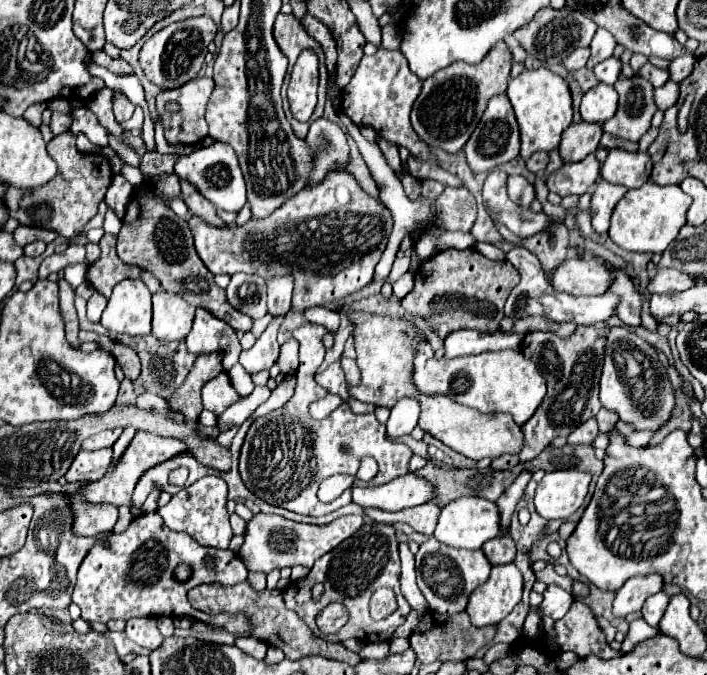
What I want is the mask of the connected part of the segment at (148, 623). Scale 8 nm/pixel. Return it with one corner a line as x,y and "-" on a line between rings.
131,618
131,620
127,620
125,634
129,640
137,642
141,648
147,648
147,650
155,650
163,642
163,636
159,634
153,618

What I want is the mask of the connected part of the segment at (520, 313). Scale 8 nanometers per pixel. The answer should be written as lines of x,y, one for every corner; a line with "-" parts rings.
515,246
513,250
507,252
505,256
507,262
511,262
519,274
521,274
521,282
511,290
507,302
505,302
505,316
509,316
511,320
521,320
527,316
545,316
553,322
573,322
573,324
597,324
607,320
617,306
617,296
605,292
599,296
571,296
571,294
561,294
555,292
549,284
549,280
545,278
545,272
541,268
541,262
537,260
537,256
533,256
527,248
523,246

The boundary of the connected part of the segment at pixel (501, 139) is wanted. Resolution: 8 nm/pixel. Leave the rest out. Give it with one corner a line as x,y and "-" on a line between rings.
497,94
489,100
479,126
475,128
475,132
471,134
463,150
473,172
489,172
495,166
519,156
519,128
517,128
517,120
507,94

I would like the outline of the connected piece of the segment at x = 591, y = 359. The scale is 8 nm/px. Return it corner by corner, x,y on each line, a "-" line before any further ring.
579,326
573,336
561,340
551,338
549,334
533,334
529,332
521,344
521,352
525,358
535,362
543,378
547,380
547,396
533,414
531,420
527,420
525,426
521,426
525,434
525,446
519,452
519,462
533,460
543,448
549,446
549,442
557,436
569,436
579,424
593,418
599,408
599,376
601,376
601,360
603,360
603,326

